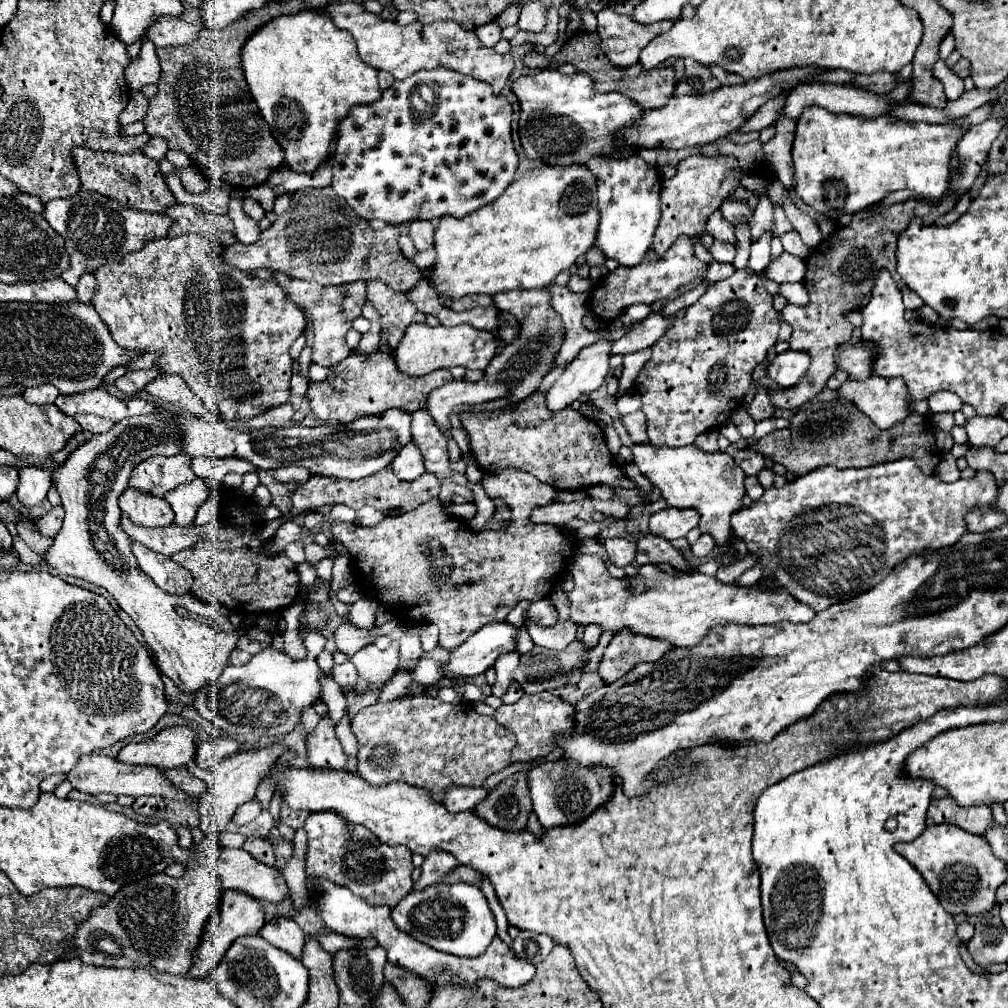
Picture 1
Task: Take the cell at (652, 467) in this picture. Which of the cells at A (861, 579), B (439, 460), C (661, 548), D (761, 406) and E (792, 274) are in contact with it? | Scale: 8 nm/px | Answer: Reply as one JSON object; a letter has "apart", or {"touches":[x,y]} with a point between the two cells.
{"A":{"touches":[730,519]},"B":"apart","C":"apart","D":"apart","E":{"touches":[669,445]}}

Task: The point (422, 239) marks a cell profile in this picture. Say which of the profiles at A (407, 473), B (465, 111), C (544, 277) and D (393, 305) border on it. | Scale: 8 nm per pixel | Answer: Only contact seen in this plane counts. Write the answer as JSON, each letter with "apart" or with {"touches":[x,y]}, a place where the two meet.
{"A":"apart","B":{"touches":[423,220]},"C":{"touches":[434,235]},"D":"apart"}

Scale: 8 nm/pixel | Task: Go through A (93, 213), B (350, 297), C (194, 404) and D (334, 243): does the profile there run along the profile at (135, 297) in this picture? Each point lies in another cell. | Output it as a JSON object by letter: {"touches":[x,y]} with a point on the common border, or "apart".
{"A":{"touches":[128,254]},"B":{"touches":[296,304]},"C":{"touches":[189,386]},"D":{"touches":[232,265]}}

